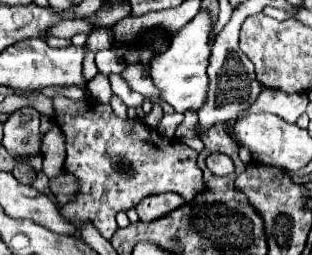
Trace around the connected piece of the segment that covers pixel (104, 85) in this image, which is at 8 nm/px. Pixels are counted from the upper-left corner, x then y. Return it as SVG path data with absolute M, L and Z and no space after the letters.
M100 73L88 83L88 91L90 91L92 99L98 101L98 103L108 103L110 97L112 97L112 89L110 89L108 77L100 75Z

